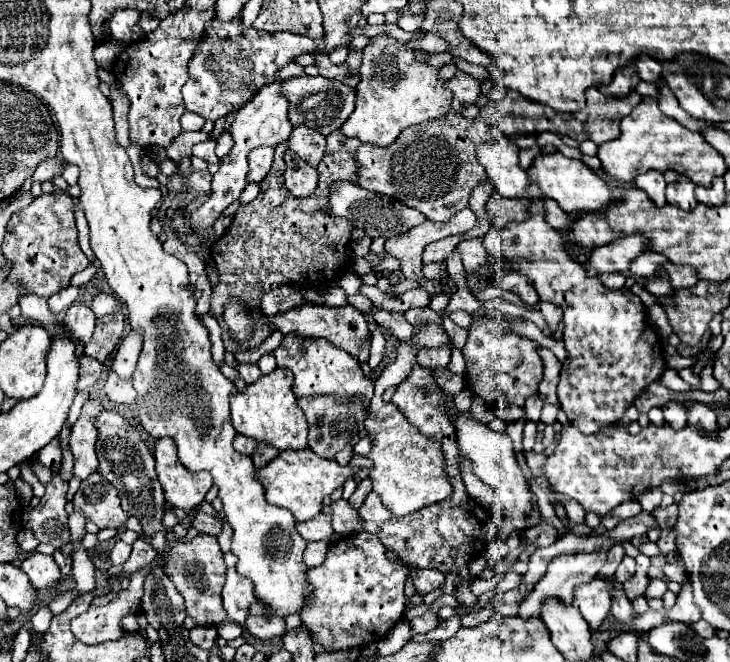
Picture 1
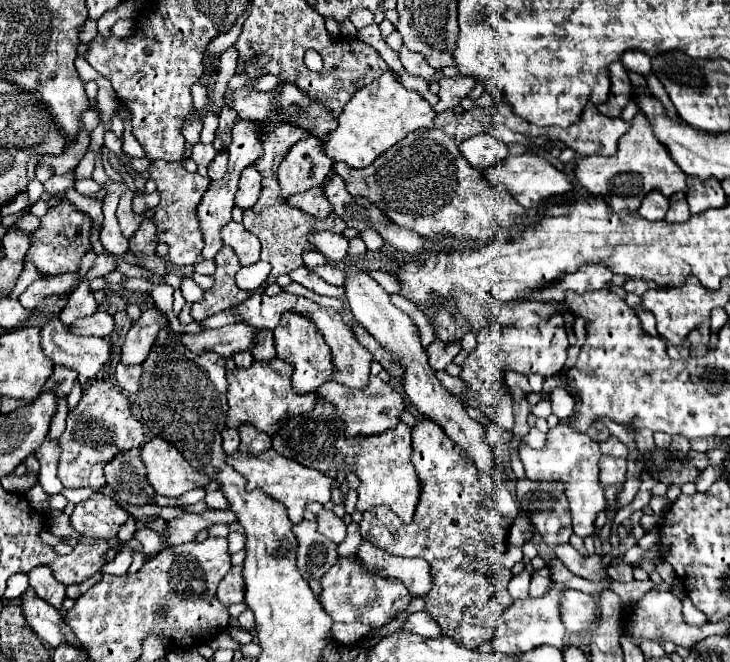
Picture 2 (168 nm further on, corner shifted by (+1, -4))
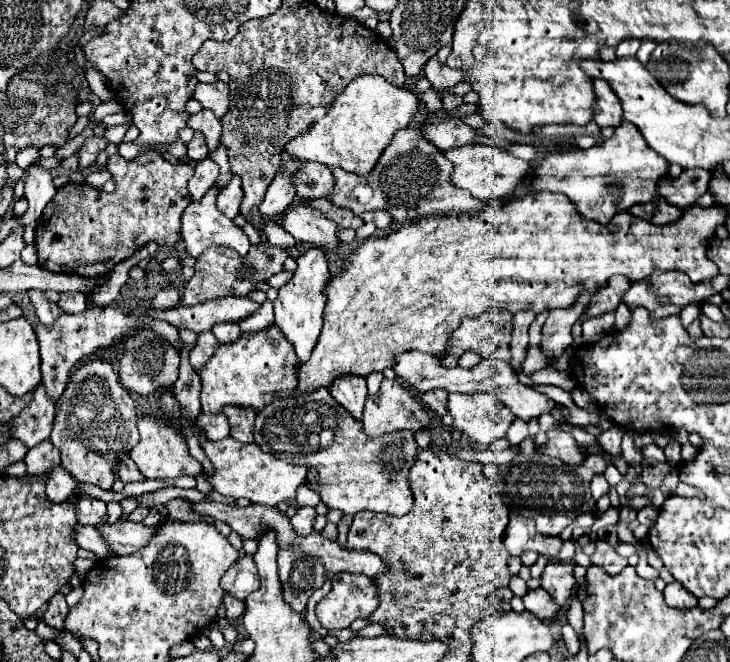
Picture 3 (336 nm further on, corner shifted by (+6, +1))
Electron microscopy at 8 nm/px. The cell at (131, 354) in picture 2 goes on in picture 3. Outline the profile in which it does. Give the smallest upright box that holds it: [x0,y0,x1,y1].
[150,285,180,311]

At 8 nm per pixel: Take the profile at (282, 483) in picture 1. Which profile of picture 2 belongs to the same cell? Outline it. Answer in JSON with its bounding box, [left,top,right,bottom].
[227,448,333,522]

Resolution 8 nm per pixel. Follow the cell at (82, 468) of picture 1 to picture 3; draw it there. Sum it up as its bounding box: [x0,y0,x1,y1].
[50,359,140,489]

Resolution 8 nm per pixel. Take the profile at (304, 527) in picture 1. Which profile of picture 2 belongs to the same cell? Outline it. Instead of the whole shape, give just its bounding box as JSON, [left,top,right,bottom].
[293,520,337,582]

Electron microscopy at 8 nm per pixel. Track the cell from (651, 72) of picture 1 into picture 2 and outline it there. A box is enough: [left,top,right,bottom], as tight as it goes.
[621,50,651,74]

